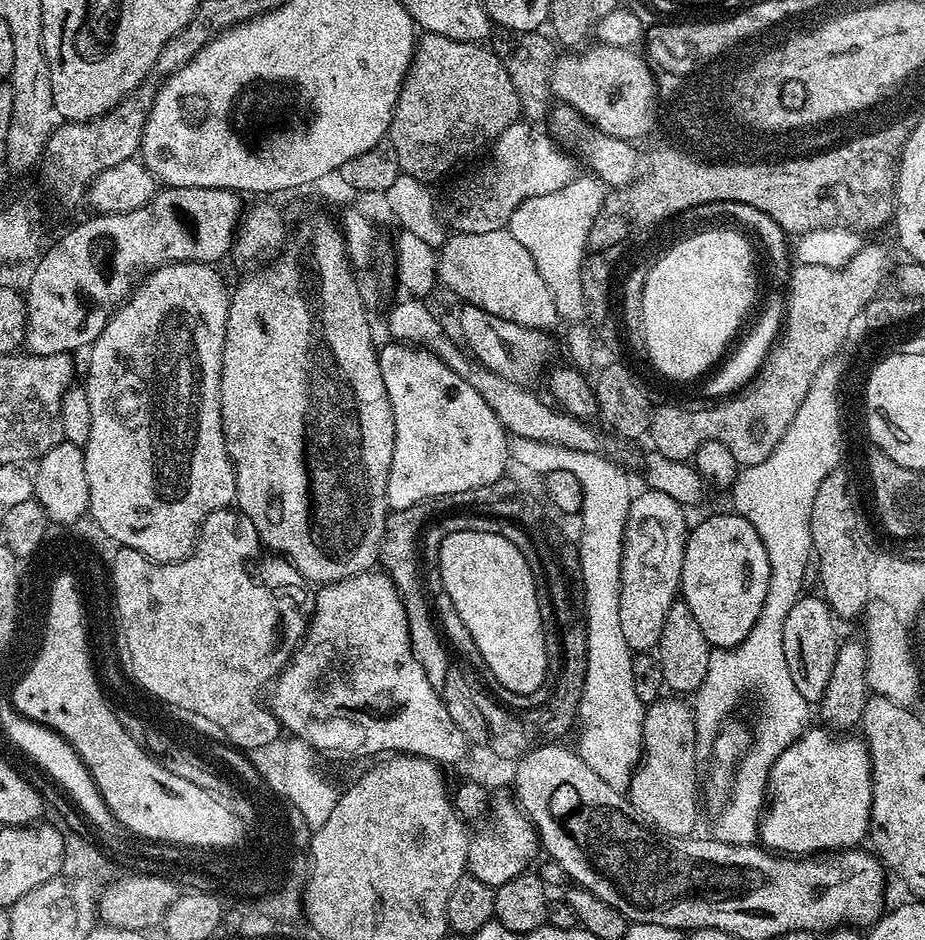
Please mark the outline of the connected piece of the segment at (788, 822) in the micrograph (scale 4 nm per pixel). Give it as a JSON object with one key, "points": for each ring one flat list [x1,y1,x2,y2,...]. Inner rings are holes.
{"points":[[815,726,809,727,795,742,790,746,786,746,786,750,782,750,782,754,778,754,778,758,774,762,774,766,768,775,768,791,766,793,764,810,760,813,760,835,758,840,763,847,777,854,787,854,797,858,803,858,821,852,831,852,842,848,855,848,861,843,860,839,862,839,863,836,865,839,870,832,872,822,870,818,870,810,872,809,872,763,870,762,868,746,859,735,833,734,827,727,819,727,820,728,815,728]]}

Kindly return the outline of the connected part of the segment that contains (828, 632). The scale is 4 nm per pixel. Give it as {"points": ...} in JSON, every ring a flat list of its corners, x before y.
{"points":[[801,595,798,602,786,614,782,626,782,650,786,650,786,666,790,666,790,679,793,680,798,694,809,702,819,702,824,693,826,682,834,670,834,658,838,647,834,613,819,595]]}

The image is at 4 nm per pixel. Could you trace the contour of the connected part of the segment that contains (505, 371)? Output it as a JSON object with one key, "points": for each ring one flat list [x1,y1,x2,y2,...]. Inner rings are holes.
{"points":[[461,303,460,332,467,351,479,363,485,364,494,374,502,374,510,382,525,386,535,385,544,363,552,356,552,340,547,331,518,326,518,322,506,322,473,304],[468,343,468,344,467,344]]}

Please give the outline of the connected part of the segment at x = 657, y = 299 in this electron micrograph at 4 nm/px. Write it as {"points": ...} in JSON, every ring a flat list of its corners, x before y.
{"points":[[719,230,707,234,692,232,671,245,665,251,668,253,661,260,657,259,647,272,645,289,642,290,639,331,644,336,644,348,648,351,649,362,662,375,672,380,692,380,700,375,703,377,717,367,718,361,729,351,730,345,745,327,757,303,756,288,752,285,752,248,747,238,740,230]]}

